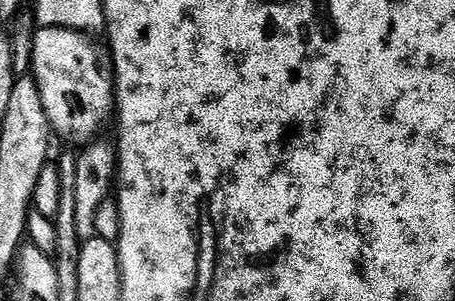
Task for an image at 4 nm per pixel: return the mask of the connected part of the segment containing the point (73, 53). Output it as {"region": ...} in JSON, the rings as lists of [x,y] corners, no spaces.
{"region":[[[40,27],[38,33],[40,35],[36,35],[32,39],[32,43],[36,47],[40,47],[40,51],[36,51],[32,55],[32,68],[30,68],[31,74],[35,76],[37,81],[37,86],[40,89],[42,105],[45,106],[45,112],[48,115],[48,123],[51,127],[51,130],[55,132],[58,136],[65,135],[68,139],[86,139],[85,141],[91,140],[96,130],[99,129],[100,126],[103,125],[104,122],[109,122],[110,116],[114,111],[114,99],[113,99],[113,91],[114,91],[114,68],[110,62],[110,55],[107,50],[103,46],[99,47],[98,44],[95,43],[92,39],[87,39],[89,36],[85,34],[83,31],[75,31],[66,27]]]}

